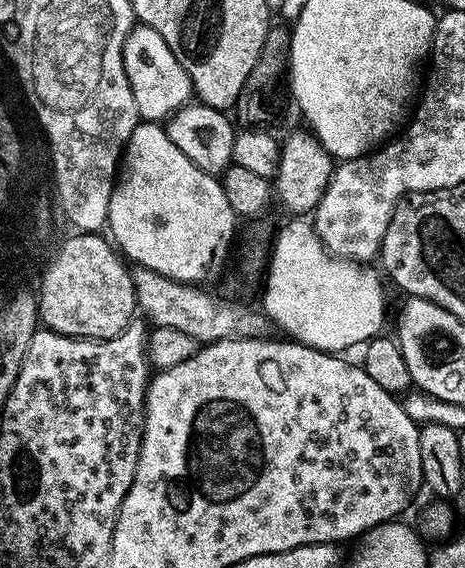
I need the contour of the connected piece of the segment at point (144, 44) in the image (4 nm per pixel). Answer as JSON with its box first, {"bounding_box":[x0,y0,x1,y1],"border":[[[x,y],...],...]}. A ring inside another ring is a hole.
{"bounding_box":[123,23,194,122],"border":[[[138,23],[125,39],[123,62],[127,70],[127,82],[131,82],[131,94],[135,94],[138,117],[145,122],[165,122],[184,104],[194,99],[193,83],[179,66],[179,58],[171,54],[169,44],[163,42],[163,34],[151,30],[146,24]]]}

